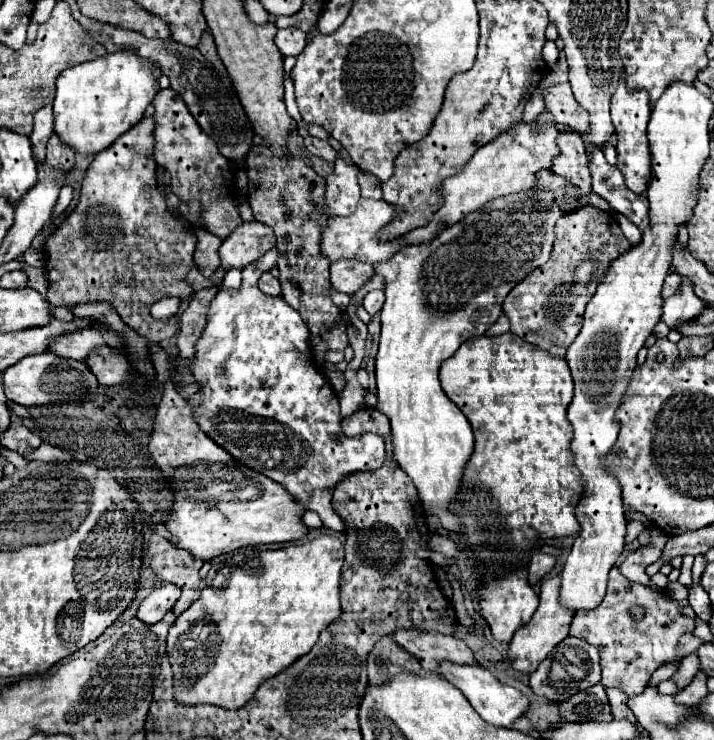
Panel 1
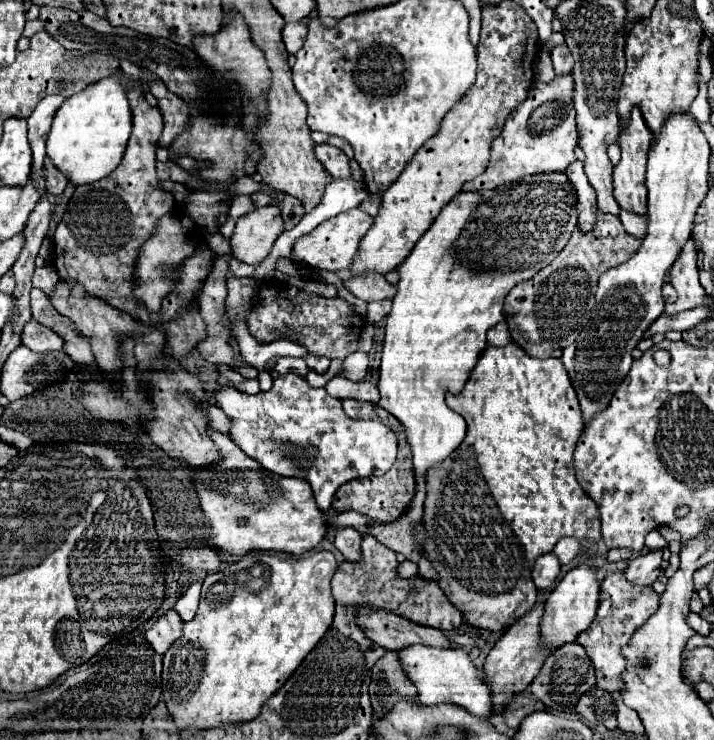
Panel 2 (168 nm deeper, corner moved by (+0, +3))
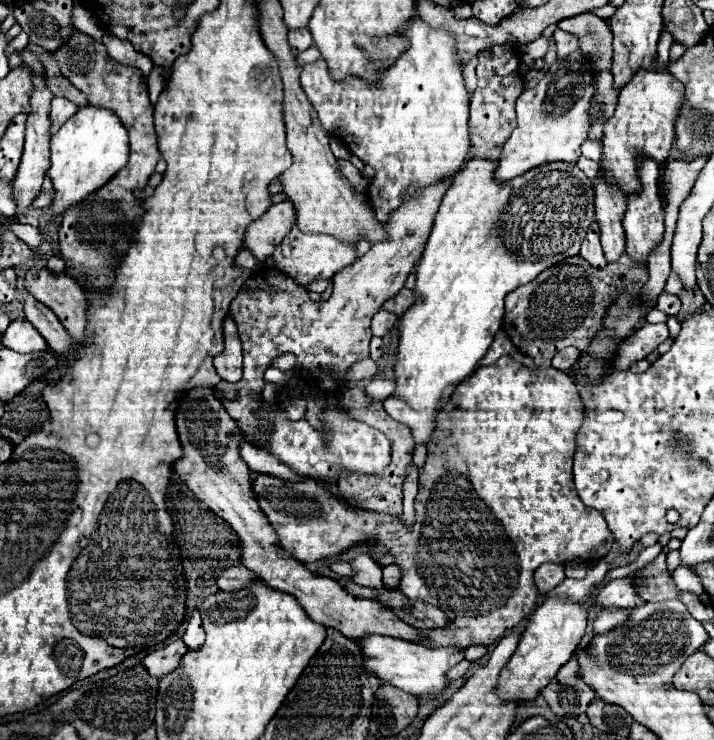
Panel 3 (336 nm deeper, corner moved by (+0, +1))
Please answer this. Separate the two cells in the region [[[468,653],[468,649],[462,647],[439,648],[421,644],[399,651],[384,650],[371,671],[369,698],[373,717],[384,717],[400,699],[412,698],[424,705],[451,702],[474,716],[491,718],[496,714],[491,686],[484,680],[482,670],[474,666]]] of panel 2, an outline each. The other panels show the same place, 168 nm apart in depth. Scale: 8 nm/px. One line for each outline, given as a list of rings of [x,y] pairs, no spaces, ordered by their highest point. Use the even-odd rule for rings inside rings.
[[[415,644],[408,646],[408,649],[399,650],[398,656],[408,679],[416,686],[418,702],[424,705],[451,702],[462,706],[474,716],[489,719],[496,714],[491,686],[484,680],[482,670],[474,666],[468,653],[468,649],[462,647],[439,648]]]
[[[384,650],[372,666],[369,698],[374,718],[384,717],[400,699],[417,699],[416,686],[408,679],[398,651]]]

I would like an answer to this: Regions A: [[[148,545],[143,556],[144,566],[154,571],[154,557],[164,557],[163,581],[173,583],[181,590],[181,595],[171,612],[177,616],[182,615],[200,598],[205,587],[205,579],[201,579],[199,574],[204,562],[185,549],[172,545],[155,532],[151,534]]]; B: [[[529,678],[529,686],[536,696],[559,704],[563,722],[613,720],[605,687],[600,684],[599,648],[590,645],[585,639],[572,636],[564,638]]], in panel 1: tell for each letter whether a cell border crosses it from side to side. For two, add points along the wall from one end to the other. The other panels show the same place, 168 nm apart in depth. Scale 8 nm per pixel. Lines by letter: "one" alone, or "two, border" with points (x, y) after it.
A: one
B: two, border (599, 682), (588, 688), (583, 688), (558, 703)

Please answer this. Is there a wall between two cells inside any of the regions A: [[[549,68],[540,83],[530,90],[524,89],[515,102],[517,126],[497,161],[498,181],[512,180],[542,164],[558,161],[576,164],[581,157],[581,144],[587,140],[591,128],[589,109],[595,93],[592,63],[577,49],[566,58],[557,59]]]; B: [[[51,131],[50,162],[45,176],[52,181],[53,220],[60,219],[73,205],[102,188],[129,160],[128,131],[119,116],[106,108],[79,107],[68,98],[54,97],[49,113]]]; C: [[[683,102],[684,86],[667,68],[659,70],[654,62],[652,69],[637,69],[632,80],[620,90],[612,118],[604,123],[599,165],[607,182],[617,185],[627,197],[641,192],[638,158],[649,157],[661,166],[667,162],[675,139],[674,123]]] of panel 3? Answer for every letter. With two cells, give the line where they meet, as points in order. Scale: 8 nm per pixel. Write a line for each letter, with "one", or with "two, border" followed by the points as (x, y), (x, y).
A: one
B: two, border (79, 107), (67, 120), (53, 133)
C: one

